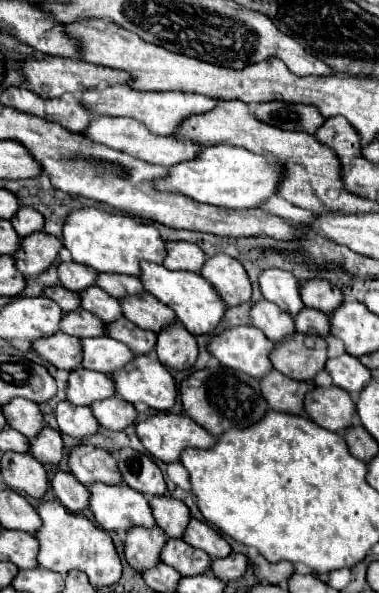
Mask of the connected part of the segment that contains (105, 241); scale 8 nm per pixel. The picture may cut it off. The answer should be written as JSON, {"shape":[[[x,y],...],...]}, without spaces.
{"shape":[[[77,207],[65,217],[63,245],[75,263],[89,265],[99,273],[137,275],[141,273],[139,261],[163,263],[165,259],[165,241],[161,239],[157,227],[149,223],[137,223],[127,215],[109,213],[95,207]]]}

